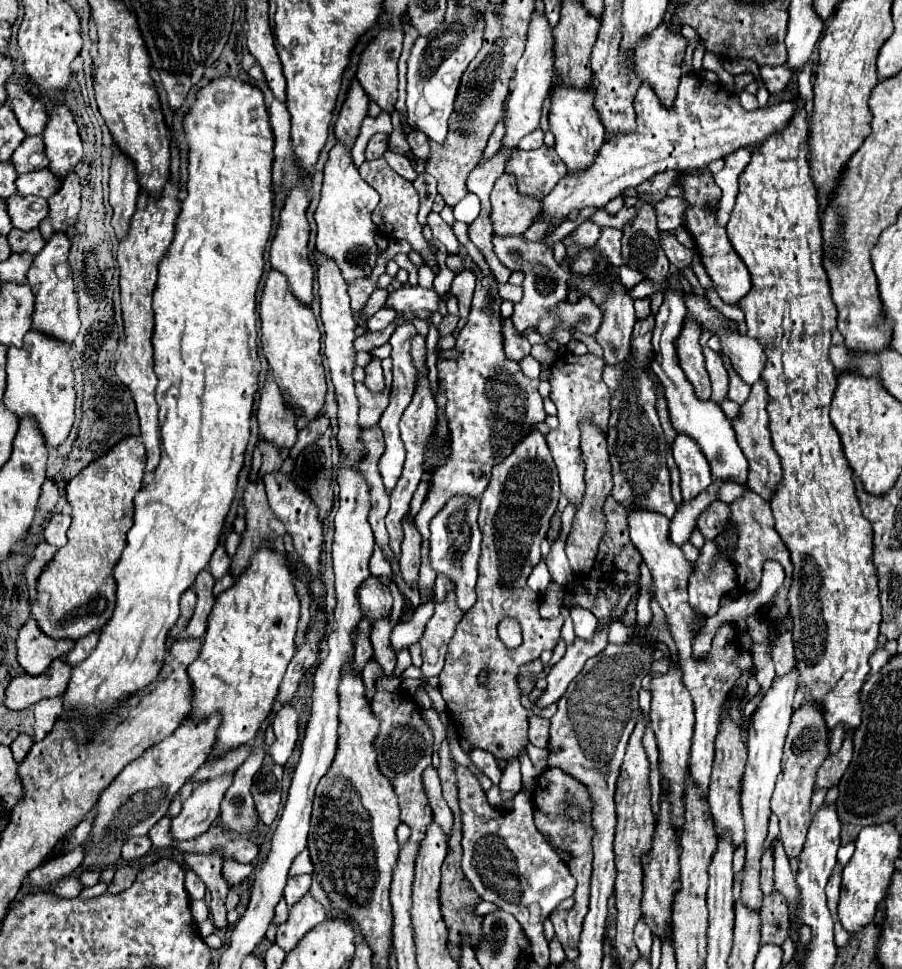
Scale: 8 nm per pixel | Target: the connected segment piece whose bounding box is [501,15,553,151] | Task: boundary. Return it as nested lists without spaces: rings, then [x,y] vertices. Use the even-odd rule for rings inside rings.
[[[533,15],[529,33],[527,33],[527,43],[525,43],[525,53],[517,63],[517,73],[513,77],[513,91],[507,99],[507,109],[505,109],[505,137],[501,141],[501,151],[503,149],[513,149],[525,135],[535,131],[539,127],[541,119],[541,107],[543,99],[553,87],[553,35],[551,27],[545,19],[545,15]]]

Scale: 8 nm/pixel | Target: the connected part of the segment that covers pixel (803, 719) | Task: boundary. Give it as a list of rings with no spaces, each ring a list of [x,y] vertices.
[[[807,699],[793,713],[789,735],[785,739],[781,773],[777,777],[775,793],[771,797],[771,811],[779,817],[781,841],[789,857],[799,857],[801,847],[805,843],[805,831],[809,829],[811,823],[811,795],[815,791],[817,769],[827,757],[829,757],[829,729],[825,727],[825,719],[821,719],[821,711],[817,711],[817,707],[813,707],[813,703],[809,703]]]

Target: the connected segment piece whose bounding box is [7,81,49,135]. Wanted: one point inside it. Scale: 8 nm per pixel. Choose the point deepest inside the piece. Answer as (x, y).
(30, 112)

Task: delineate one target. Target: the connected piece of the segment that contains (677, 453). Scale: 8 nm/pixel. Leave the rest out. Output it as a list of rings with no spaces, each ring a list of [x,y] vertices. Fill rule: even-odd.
[[[677,435],[673,443],[673,457],[681,473],[683,501],[695,499],[697,493],[705,491],[705,487],[709,487],[713,481],[705,455],[691,437]]]

